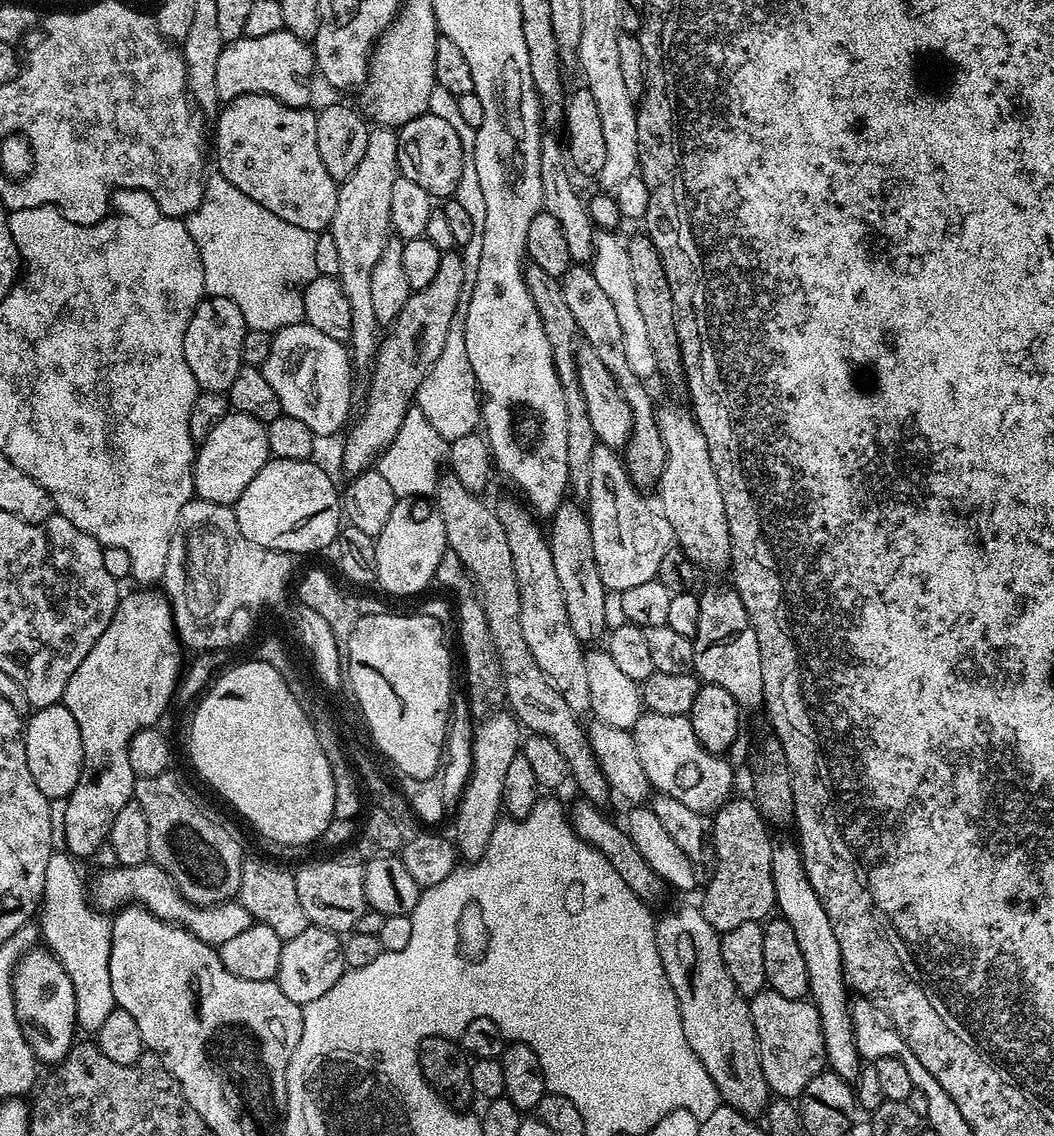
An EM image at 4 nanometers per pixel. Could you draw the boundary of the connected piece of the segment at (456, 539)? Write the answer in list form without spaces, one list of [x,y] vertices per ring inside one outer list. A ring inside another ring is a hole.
[[[451,470],[439,477],[434,503],[438,514],[442,514],[450,551],[462,558],[476,591],[480,593],[482,610],[486,610],[486,626],[490,626],[490,638],[500,659],[507,707],[529,733],[550,738],[550,742],[558,746],[566,758],[571,783],[576,783],[580,791],[577,793],[594,805],[604,806],[610,800],[606,774],[602,774],[598,766],[585,727],[576,721],[579,720],[578,714],[566,706],[566,698],[562,698],[546,674],[538,670],[538,662],[534,662],[534,654],[530,654],[530,646],[526,646],[526,638],[522,638],[518,578],[514,578],[514,558],[510,558],[506,530],[502,530],[502,522],[496,517],[496,508],[480,500],[483,499],[477,493],[466,490],[466,486],[454,478]]]

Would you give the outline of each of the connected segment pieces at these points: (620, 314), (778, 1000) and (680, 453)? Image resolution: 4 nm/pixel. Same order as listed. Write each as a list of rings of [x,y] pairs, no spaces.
[[[597,231],[590,267],[594,278],[598,278],[601,289],[609,296],[610,303],[614,305],[618,323],[622,329],[626,363],[630,365],[630,370],[634,370],[637,378],[648,382],[651,381],[651,376],[657,375],[654,349],[650,346],[646,325],[638,307],[638,290],[634,290],[634,277],[632,267],[630,267],[628,246],[623,239],[620,241],[618,237],[616,232]]]
[[[765,990],[759,992],[757,996],[751,997],[748,1009],[754,1022],[756,1041],[762,1062],[762,1074],[764,1081],[768,1083],[769,1093],[780,1098],[799,1098],[802,1090],[806,1090],[806,1086],[810,1086],[810,1078],[814,1078],[826,1068],[822,1022],[815,1003],[808,998],[803,1000],[782,998],[782,994]]]
[[[661,403],[656,409],[658,430],[664,443],[664,469],[658,485],[658,507],[670,522],[675,543],[693,564],[701,569],[720,568],[723,564],[725,567],[729,563],[732,547],[726,506],[722,502],[722,486],[718,486],[718,474],[714,474],[710,450],[702,430],[696,425],[696,417],[687,407],[684,408]]]

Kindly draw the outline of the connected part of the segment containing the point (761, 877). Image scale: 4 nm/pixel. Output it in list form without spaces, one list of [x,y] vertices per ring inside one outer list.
[[[729,799],[728,803],[717,808],[711,817],[710,851],[716,861],[716,869],[708,883],[703,885],[704,897],[698,901],[698,907],[706,918],[706,922],[710,922],[710,926],[721,934],[734,930],[734,926],[742,926],[742,922],[763,921],[765,918],[771,917],[776,908],[774,874],[772,873],[774,840],[768,837],[769,825],[761,818],[760,812],[751,799],[736,799]]]

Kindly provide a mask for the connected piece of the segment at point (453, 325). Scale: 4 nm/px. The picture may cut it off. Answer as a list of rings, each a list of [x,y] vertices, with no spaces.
[[[472,221],[473,233],[468,242],[462,245],[461,256],[463,258],[463,274],[461,289],[458,290],[458,306],[450,318],[449,332],[446,334],[445,345],[438,354],[426,378],[419,384],[416,391],[415,405],[426,416],[426,420],[434,426],[437,434],[447,443],[452,443],[466,434],[477,431],[482,420],[482,401],[479,395],[477,380],[474,378],[473,366],[466,351],[466,313],[469,310],[470,301],[473,298],[475,283],[478,282],[479,259],[482,258],[482,234],[485,230],[485,222]]]

